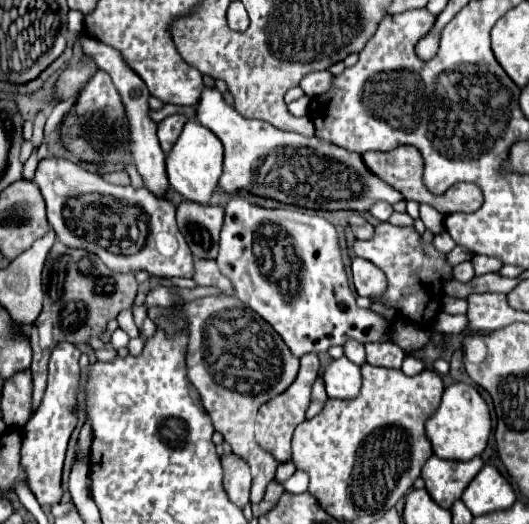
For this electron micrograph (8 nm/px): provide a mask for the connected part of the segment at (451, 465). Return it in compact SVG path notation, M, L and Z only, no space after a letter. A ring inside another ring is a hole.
M431 456L421 470L421 478L425 480L425 490L429 496L441 508L451 508L455 500L461 498L463 490L475 478L481 466L481 458L473 458L469 462L449 462Z

